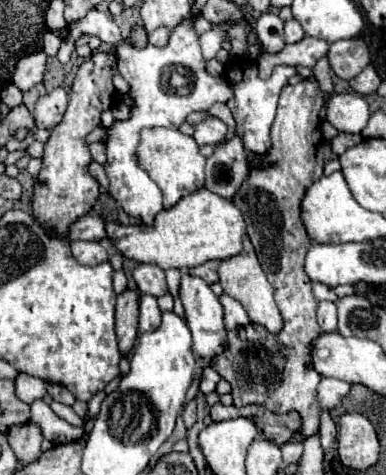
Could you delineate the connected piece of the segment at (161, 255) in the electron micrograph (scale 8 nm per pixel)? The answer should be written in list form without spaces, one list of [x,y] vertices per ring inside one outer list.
[[[208,189],[194,191],[182,197],[174,207],[156,215],[154,225],[118,225],[106,223],[106,231],[116,249],[138,263],[154,263],[160,269],[190,269],[210,259],[230,259],[242,251],[242,237],[246,235],[246,221],[242,211]]]

